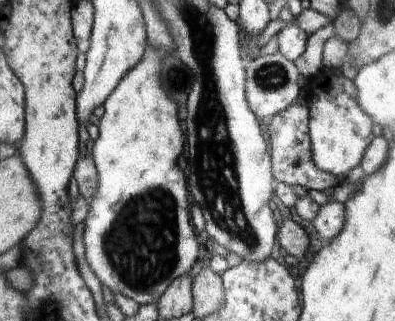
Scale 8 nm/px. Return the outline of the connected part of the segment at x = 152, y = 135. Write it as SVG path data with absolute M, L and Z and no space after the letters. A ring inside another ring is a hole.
M146 46L142 59L131 67L126 75L122 76L121 82L114 88L114 91L106 98L103 103L104 114L99 119L99 137L95 141L92 149L92 157L98 174L98 191L94 199L89 203L87 217L85 218L86 227L84 227L84 247L86 249L86 259L96 277L101 281L102 285L109 287L111 291L116 291L134 299L138 305L157 303L160 296L166 291L166 288L179 277L188 275L192 265L198 259L198 239L195 234L195 227L190 222L191 215L188 212L190 207L190 195L187 188L186 173L181 170L177 164L177 159L181 154L185 153L185 141L182 130L180 130L180 121L178 120L176 102L170 98L160 83L160 61L162 61L161 53L152 46Z

